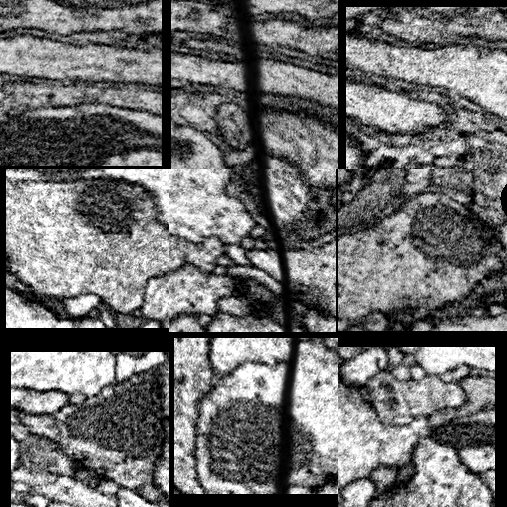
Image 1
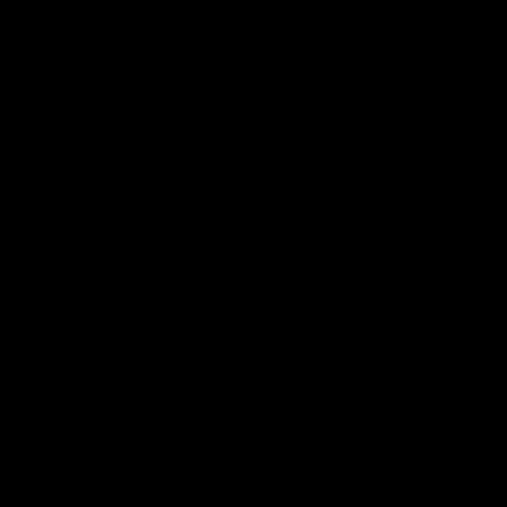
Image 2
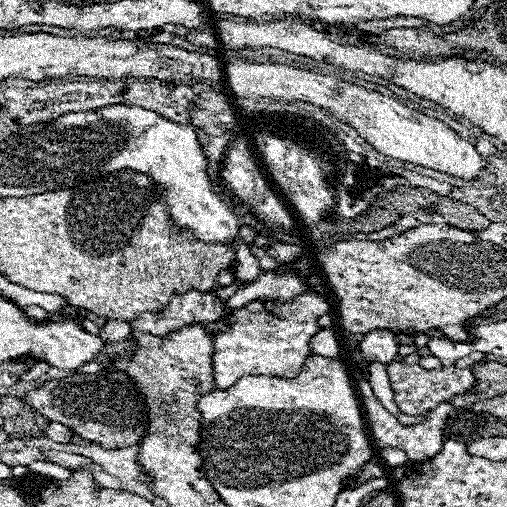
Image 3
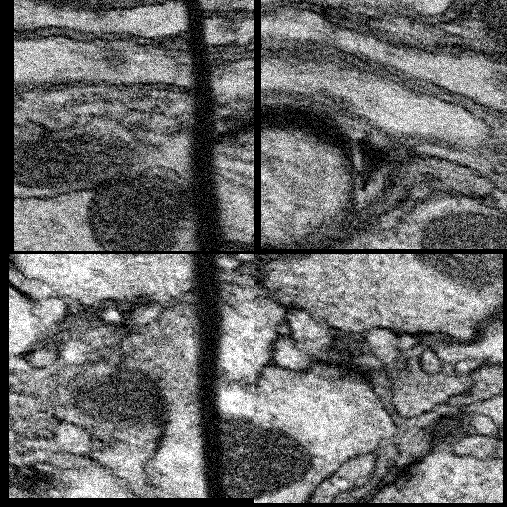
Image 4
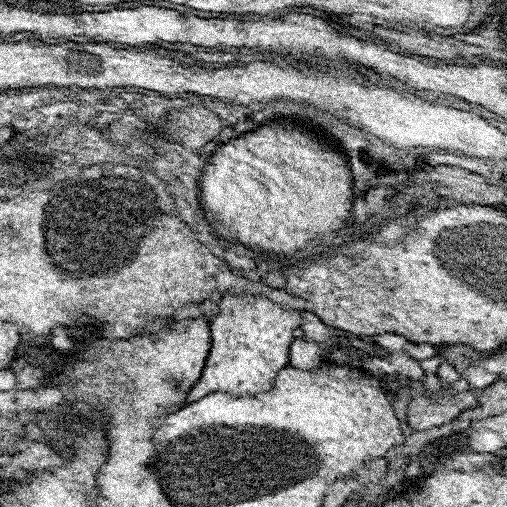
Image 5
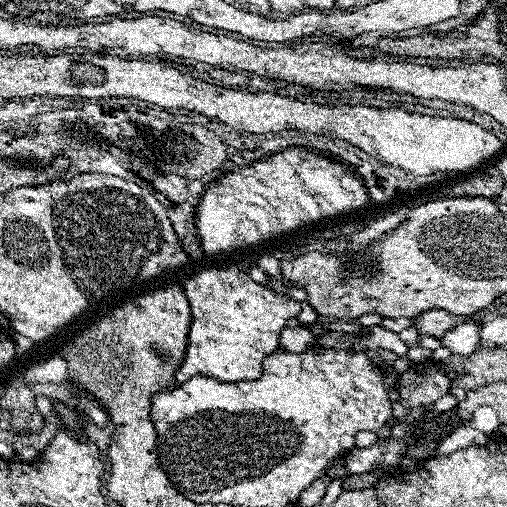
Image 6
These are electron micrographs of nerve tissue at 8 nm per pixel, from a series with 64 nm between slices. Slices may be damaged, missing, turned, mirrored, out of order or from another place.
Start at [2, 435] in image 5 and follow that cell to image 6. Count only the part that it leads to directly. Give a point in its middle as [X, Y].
[18, 411]

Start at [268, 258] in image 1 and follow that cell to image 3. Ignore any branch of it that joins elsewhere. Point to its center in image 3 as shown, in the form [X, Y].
[282, 286]

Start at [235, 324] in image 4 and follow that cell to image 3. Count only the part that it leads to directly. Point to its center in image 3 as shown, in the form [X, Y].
[269, 340]

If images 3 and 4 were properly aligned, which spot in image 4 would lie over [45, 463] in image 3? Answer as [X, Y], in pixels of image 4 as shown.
[52, 465]

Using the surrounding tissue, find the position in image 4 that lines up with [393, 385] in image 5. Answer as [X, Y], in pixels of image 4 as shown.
[381, 378]

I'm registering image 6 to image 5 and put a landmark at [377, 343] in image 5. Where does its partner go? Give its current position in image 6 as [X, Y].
[361, 324]

